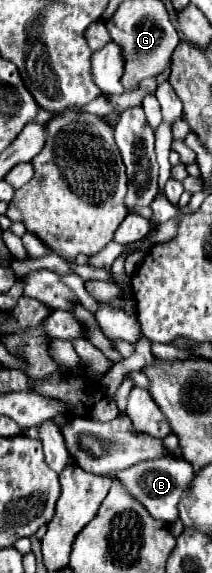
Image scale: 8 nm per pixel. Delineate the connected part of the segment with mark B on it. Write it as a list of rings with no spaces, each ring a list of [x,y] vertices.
[[[162,456],[154,460],[142,460],[132,468],[126,468],[124,472],[114,472],[110,476],[124,480],[132,496],[136,496],[136,500],[140,500],[140,504],[144,504],[144,508],[154,518],[172,524],[178,518],[178,502],[188,494],[188,484],[192,484],[194,480],[194,468],[182,456]]]

